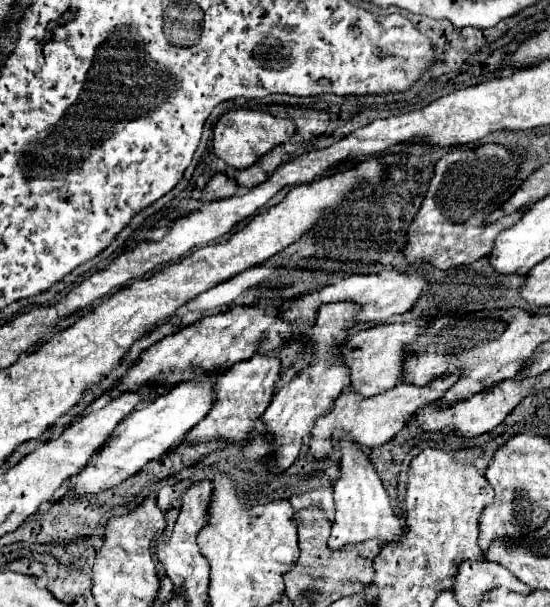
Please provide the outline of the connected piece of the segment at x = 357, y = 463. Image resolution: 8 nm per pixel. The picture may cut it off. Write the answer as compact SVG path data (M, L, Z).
M342 438L340 440L340 476L332 482L334 488L334 502L336 502L336 520L332 522L332 534L328 540L330 548L342 548L344 544L362 542L370 538L378 538L382 542L394 542L402 538L400 518L394 514L390 506L390 498L386 488L376 474L374 464L370 462L368 454L364 454L354 442Z

